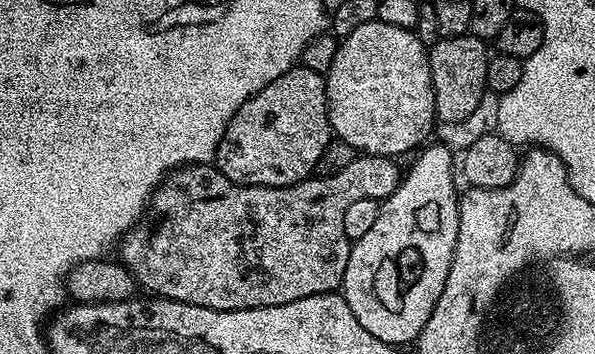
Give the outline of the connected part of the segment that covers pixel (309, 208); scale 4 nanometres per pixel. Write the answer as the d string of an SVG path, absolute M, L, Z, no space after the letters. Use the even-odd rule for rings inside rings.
M357 155L354 156L351 163L347 163L347 167L343 167L343 171L335 171L326 177L310 175L299 183L284 185L283 187L240 185L231 179L227 179L227 175L223 175L209 163L180 166L161 180L161 184L157 186L157 190L150 197L141 220L121 238L119 242L119 250L121 249L120 264L124 265L133 274L133 280L140 288L142 285L143 288L150 289L150 294L166 297L172 301L182 301L199 307L207 307L208 309L218 309L219 311L275 307L276 305L295 303L299 299L307 299L311 295L340 290L341 280L347 271L347 259L351 248L349 237L343 231L343 215L347 212L347 207L351 207L351 203L355 203L359 199L390 197L403 176L403 169L400 169L397 164L398 162L392 157Z

